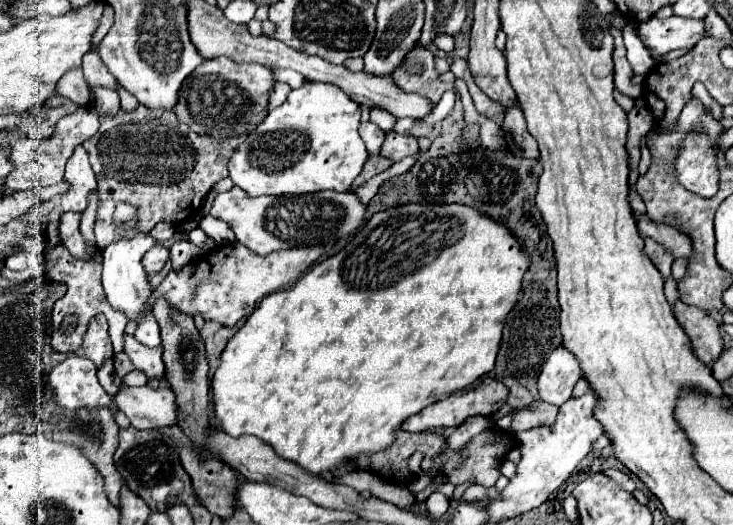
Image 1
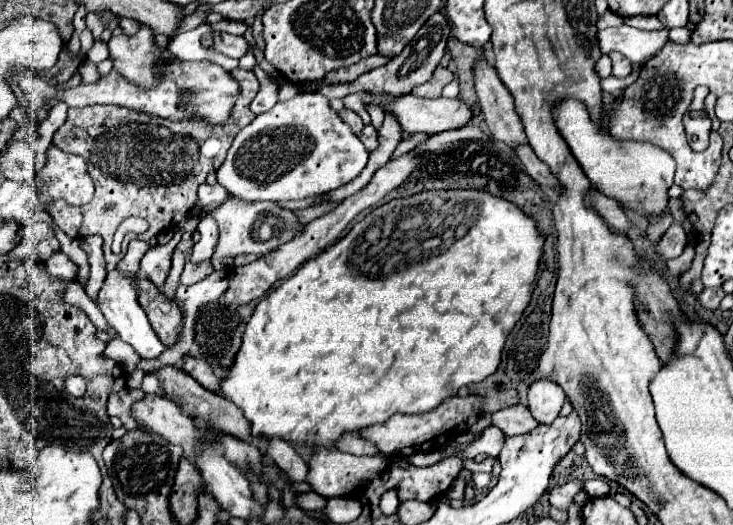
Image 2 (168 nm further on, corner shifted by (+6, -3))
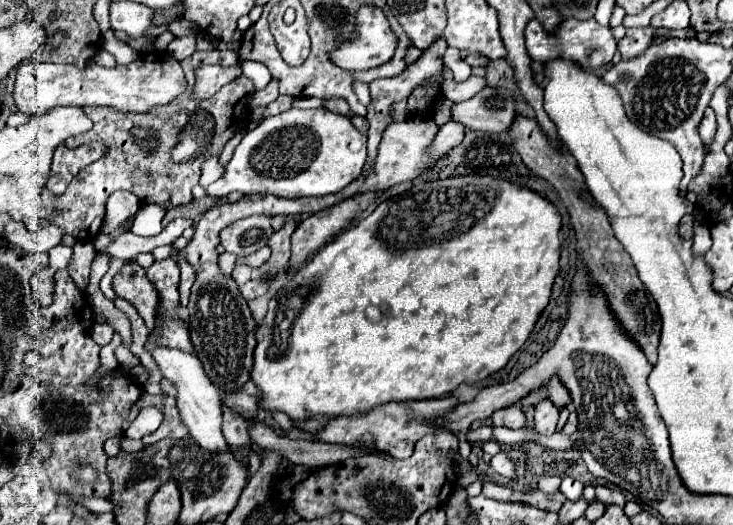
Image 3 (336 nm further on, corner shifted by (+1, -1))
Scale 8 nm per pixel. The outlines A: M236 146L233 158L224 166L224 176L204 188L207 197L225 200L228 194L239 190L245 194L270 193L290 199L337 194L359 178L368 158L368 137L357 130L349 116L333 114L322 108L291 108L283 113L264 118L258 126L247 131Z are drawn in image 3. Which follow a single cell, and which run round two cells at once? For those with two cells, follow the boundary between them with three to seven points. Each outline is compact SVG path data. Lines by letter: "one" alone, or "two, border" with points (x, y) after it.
A: one

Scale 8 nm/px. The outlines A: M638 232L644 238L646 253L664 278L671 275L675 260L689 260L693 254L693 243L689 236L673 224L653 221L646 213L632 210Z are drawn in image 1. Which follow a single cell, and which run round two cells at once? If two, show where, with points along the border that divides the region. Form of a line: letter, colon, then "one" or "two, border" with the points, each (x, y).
A: two, border (644, 238), (647, 236), (660, 242), (675, 259)

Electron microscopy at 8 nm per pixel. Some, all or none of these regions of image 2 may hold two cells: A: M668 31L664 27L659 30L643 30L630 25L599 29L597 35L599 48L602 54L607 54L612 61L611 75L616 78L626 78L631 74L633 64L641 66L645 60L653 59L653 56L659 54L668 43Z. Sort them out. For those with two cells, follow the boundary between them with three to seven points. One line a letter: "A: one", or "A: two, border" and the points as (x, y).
A: two, border (607, 54), (613, 50), (620, 52), (632, 65)

